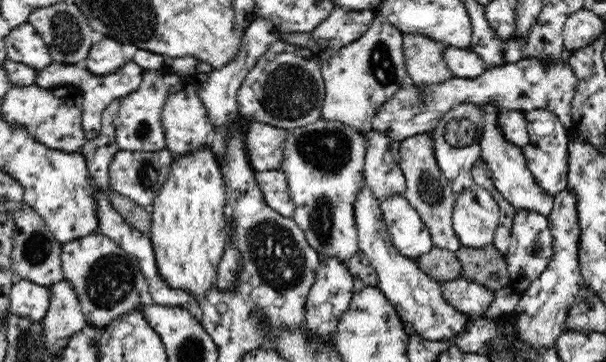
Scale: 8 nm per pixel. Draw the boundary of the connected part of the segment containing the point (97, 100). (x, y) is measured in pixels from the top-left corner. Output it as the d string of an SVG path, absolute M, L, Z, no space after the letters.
M53 62L48 67L37 72L35 84L44 89L53 88L58 97L71 95L81 95L83 99L82 109L82 127L87 140L94 139L100 135L102 130L102 115L104 110L114 101L118 100L135 89L138 89L140 81L142 81L142 71L138 65L127 62L124 67L120 68L116 73L110 75L94 75L89 69L81 69L76 64L60 64Z

